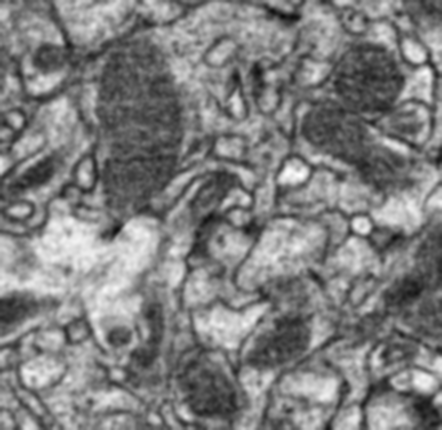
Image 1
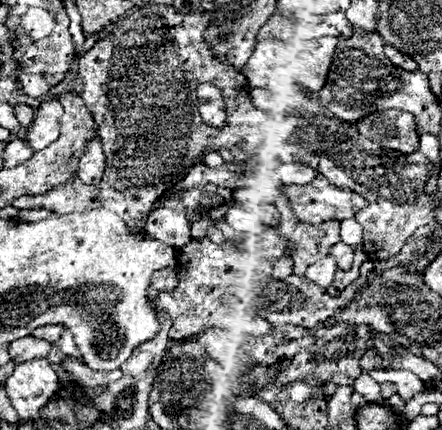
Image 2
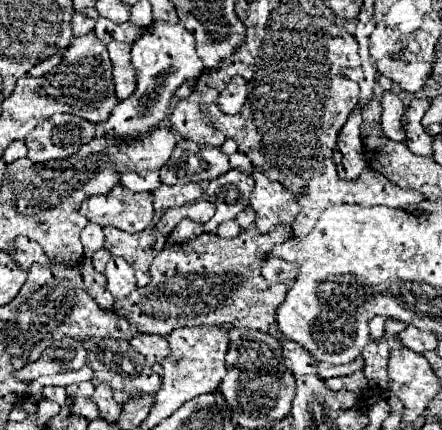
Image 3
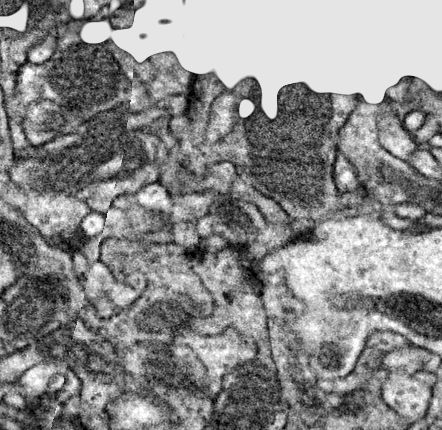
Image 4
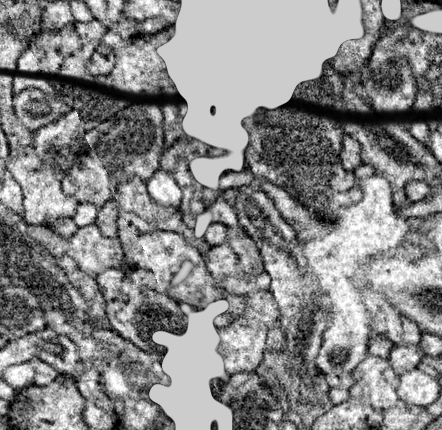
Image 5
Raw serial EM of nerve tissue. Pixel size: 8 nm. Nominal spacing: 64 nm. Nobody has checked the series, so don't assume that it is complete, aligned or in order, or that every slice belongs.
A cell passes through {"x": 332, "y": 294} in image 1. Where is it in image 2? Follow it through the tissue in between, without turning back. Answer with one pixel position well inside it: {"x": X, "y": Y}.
{"x": 342, "y": 278}

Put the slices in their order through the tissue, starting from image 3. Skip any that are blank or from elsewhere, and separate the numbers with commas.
3, 2, 4, 1, 5

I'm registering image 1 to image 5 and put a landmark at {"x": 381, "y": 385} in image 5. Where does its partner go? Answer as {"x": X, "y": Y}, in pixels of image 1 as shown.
{"x": 76, "y": 369}

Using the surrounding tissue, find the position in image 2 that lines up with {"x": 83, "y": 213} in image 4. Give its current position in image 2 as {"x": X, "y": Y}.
{"x": 362, "y": 220}

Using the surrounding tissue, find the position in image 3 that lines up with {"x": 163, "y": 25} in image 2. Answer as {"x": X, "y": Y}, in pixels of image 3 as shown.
{"x": 277, "y": 18}

